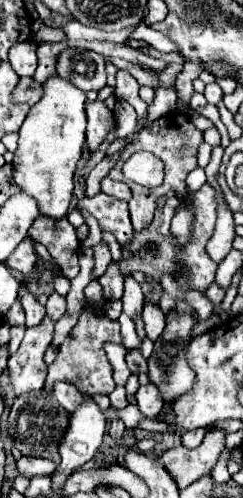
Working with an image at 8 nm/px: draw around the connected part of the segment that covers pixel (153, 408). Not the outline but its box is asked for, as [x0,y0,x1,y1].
[136,384,164,418]

